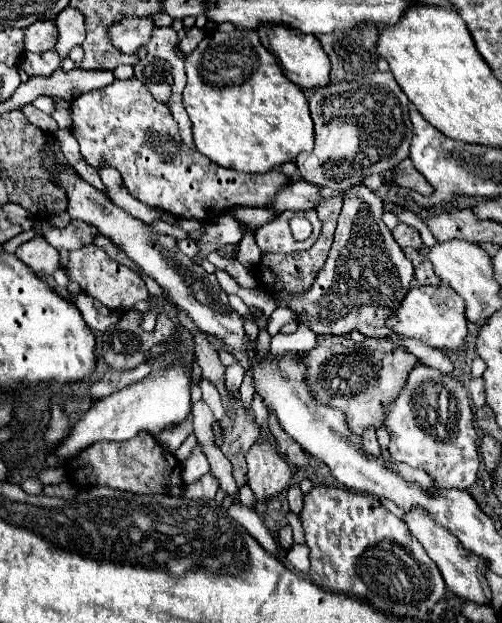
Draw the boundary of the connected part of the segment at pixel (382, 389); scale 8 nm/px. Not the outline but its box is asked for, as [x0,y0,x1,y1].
[301,336,417,436]

